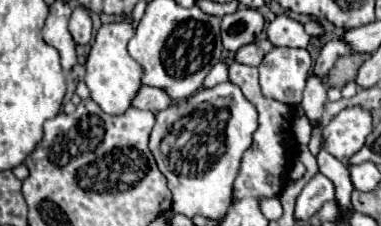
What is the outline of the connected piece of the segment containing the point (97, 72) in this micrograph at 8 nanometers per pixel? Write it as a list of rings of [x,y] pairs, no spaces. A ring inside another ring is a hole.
[[[129,21],[103,25],[95,37],[95,43],[93,43],[87,63],[85,63],[85,69],[87,69],[85,83],[91,91],[91,99],[109,115],[125,113],[131,107],[133,97],[141,89],[143,67],[135,59],[131,59],[131,55],[127,53],[127,43],[133,35],[135,35],[135,31]]]

